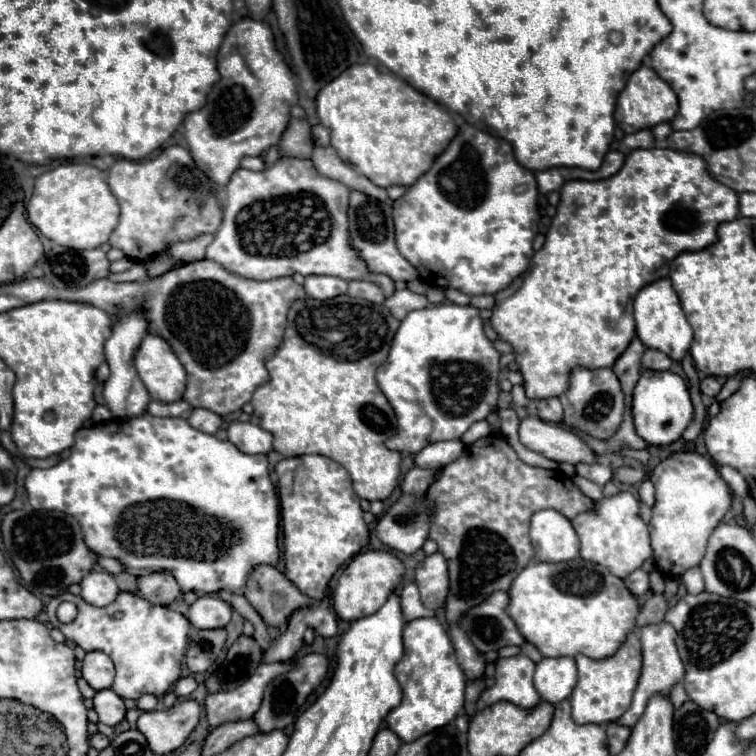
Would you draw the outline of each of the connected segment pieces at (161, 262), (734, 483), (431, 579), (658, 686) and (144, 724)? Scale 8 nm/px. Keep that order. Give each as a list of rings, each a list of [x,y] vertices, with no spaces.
[[[159,256],[159,258],[155,258],[153,262],[147,264],[147,274],[149,274],[151,278],[153,278],[153,276],[161,276],[161,274],[169,272],[171,266],[173,266],[173,264],[169,264],[169,260],[165,260],[165,256]]]
[[[721,466],[721,468],[719,468],[719,474],[721,474],[721,478],[727,482],[727,486],[731,488],[733,494],[737,494],[737,496],[747,496],[747,494],[749,494],[749,488],[747,488],[745,478],[743,478],[735,468],[731,468],[731,466]]]
[[[441,552],[425,556],[425,560],[415,570],[415,584],[419,586],[421,600],[427,608],[437,610],[445,604],[449,594],[449,574],[447,574],[447,560]]]
[[[661,622],[661,624],[653,624],[653,626],[639,628],[637,632],[639,632],[639,638],[641,638],[641,644],[643,644],[643,670],[641,670],[639,684],[637,684],[635,694],[633,694],[633,702],[631,702],[633,708],[629,708],[619,720],[613,722],[613,724],[629,726],[629,728],[641,718],[641,714],[643,714],[643,710],[647,706],[647,700],[653,694],[665,694],[667,696],[671,692],[673,684],[679,682],[679,680],[683,680],[683,676],[685,676],[685,666],[683,666],[683,662],[679,658],[677,646],[675,646],[677,632],[675,632],[675,628],[671,624]]]
[[[185,700],[161,712],[141,712],[137,730],[149,740],[155,754],[167,754],[185,744],[199,718],[201,706],[195,700]]]

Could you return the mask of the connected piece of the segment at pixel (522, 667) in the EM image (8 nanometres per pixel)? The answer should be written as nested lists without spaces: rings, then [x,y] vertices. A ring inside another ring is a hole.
[[[523,654],[499,658],[495,662],[495,684],[481,694],[477,710],[483,710],[499,700],[513,702],[521,708],[533,708],[539,704],[541,698],[533,686],[533,672],[535,664]]]

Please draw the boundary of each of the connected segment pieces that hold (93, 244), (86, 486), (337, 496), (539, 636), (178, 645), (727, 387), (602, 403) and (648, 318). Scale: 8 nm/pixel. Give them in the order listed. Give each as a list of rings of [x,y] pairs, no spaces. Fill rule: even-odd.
[[[61,164],[35,180],[33,196],[27,204],[29,222],[43,236],[65,248],[89,250],[105,244],[119,220],[119,204],[107,186],[105,172],[89,164]]]
[[[145,412],[143,416],[133,418],[127,424],[113,420],[107,424],[95,424],[91,428],[81,428],[75,432],[75,444],[73,444],[71,456],[67,460],[61,460],[57,466],[51,466],[45,470],[41,470],[41,468],[31,470],[25,480],[25,490],[27,490],[29,504],[35,510],[57,510],[57,512],[65,512],[67,516],[73,516],[81,524],[81,530],[85,532],[85,544],[89,546],[91,552],[119,560],[129,574],[133,574],[133,570],[169,572],[179,582],[183,594],[185,592],[211,594],[211,592],[219,592],[219,590],[243,594],[245,580],[247,580],[253,566],[257,566],[257,564],[275,566],[275,562],[279,560],[279,546],[277,546],[279,504],[277,504],[275,486],[269,476],[267,456],[265,454],[249,456],[249,454],[241,452],[237,446],[233,446],[231,442],[221,442],[219,438],[215,438],[211,434],[203,434],[203,432],[191,428],[189,422],[183,418],[155,418]]]
[[[325,456],[285,458],[277,462],[275,472],[281,494],[285,576],[305,596],[321,600],[331,576],[369,544],[359,496],[353,492],[349,472]]]
[[[577,556],[567,562],[535,562],[523,568],[509,588],[507,612],[521,636],[531,642],[541,656],[585,654],[601,660],[613,656],[625,636],[635,628],[639,606],[621,578]]]
[[[61,592],[47,604],[47,618],[55,628],[59,628],[65,634],[65,638],[75,640],[77,646],[81,646],[85,652],[101,650],[113,660],[115,682],[111,688],[121,698],[137,700],[143,694],[153,694],[159,698],[167,694],[181,676],[181,662],[185,656],[191,624],[183,614],[175,612],[173,608],[155,606],[145,598],[141,598],[139,594],[129,592],[121,592],[117,600],[105,608],[97,608],[87,604],[81,596]],[[63,600],[71,600],[79,606],[77,618],[69,624],[61,624],[55,616],[55,610]],[[115,612],[121,612],[121,618],[113,620],[111,616]]]
[[[737,376],[727,378],[727,382],[723,384],[723,388],[721,388],[721,392],[715,396],[715,400],[717,400],[717,402],[723,402],[723,400],[729,398],[737,388],[739,388],[739,378],[737,378]]]
[[[573,368],[573,372],[569,374],[569,388],[559,396],[559,400],[563,404],[563,422],[571,428],[579,428],[591,434],[593,438],[611,438],[623,422],[625,396],[611,368]]]
[[[661,278],[657,282],[647,284],[641,288],[641,292],[635,298],[635,322],[637,322],[637,336],[647,348],[657,348],[665,352],[671,360],[681,360],[691,346],[693,330],[685,318],[685,312],[681,308],[679,296],[673,290],[673,284],[669,278]]]

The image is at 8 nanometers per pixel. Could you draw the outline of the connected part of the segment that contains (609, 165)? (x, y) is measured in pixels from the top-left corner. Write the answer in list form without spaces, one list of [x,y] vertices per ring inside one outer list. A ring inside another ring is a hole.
[[[611,150],[601,168],[591,172],[591,170],[581,170],[581,168],[573,168],[571,170],[571,178],[581,178],[581,180],[601,180],[601,178],[609,178],[613,176],[621,166],[623,166],[623,160],[625,160],[625,154],[621,154],[619,150]]]

